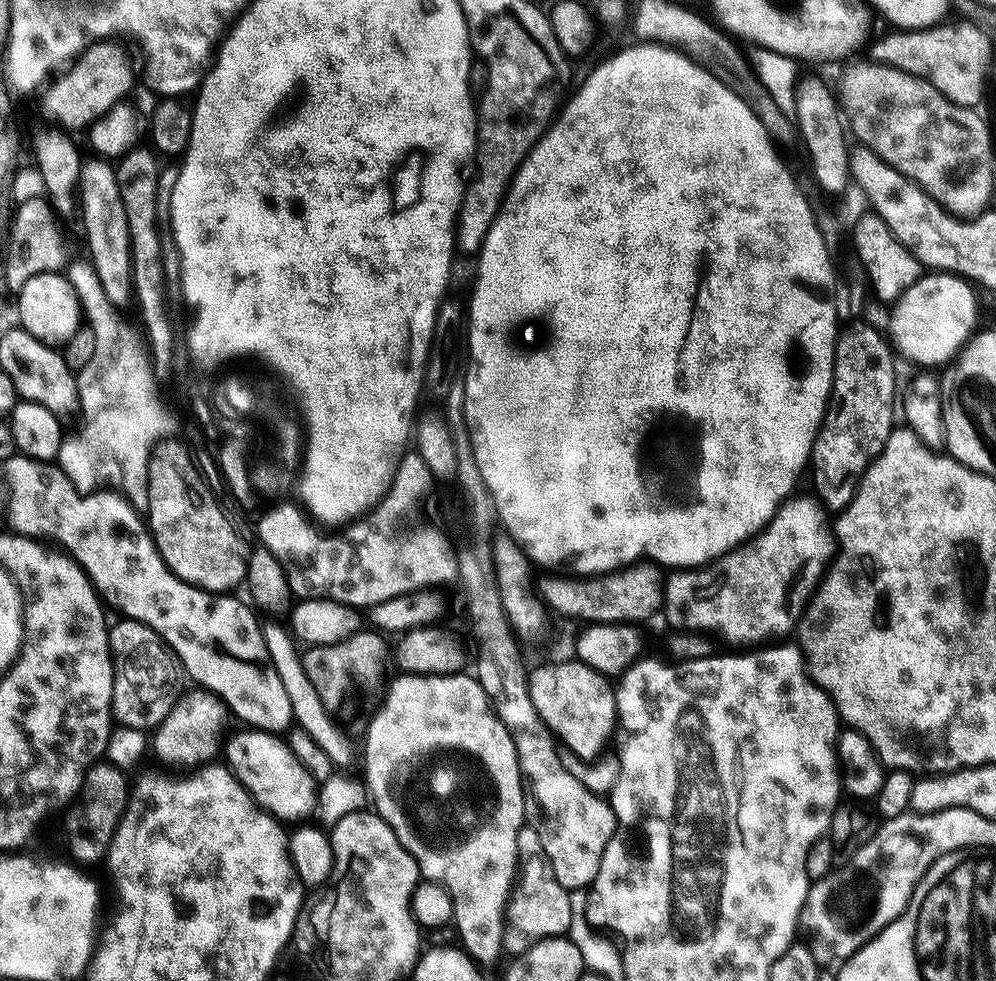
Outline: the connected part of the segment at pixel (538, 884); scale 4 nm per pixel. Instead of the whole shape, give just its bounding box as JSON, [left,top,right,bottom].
[506,827,571,938]

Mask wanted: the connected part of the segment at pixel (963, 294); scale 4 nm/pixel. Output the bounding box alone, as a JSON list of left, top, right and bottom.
[890,272,977,366]

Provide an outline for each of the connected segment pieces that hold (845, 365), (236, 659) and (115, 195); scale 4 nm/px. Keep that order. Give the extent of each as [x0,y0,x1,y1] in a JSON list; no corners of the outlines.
[[810,323,898,510],[10,487,293,733],[76,157,133,308]]

